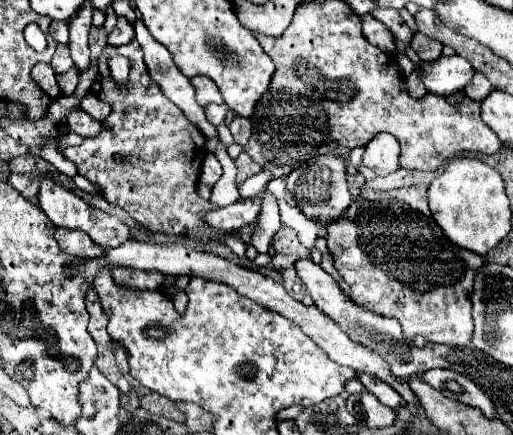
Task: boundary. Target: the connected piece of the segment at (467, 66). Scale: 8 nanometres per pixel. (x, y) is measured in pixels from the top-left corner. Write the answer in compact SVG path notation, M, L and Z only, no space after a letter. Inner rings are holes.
M459 55L441 56L433 63L423 63L423 83L427 91L447 95L463 89L475 75L471 63Z

